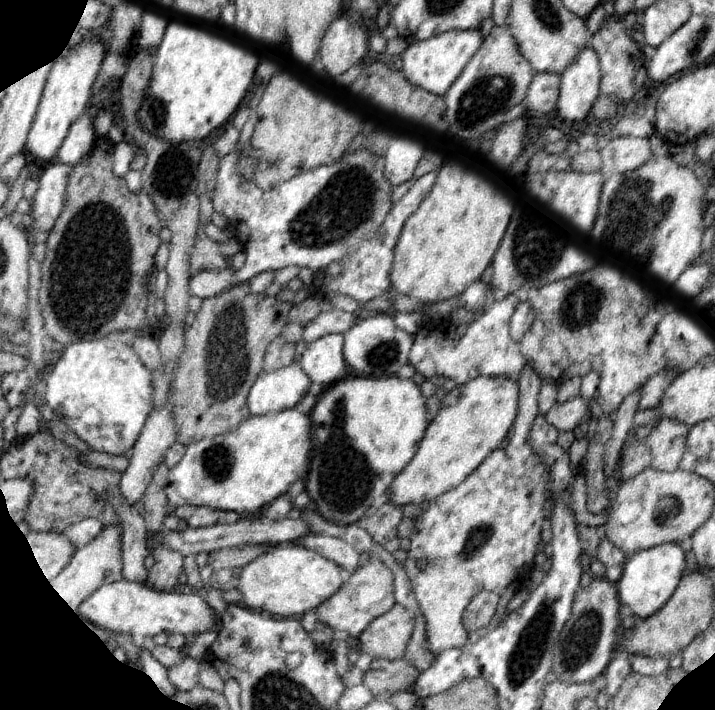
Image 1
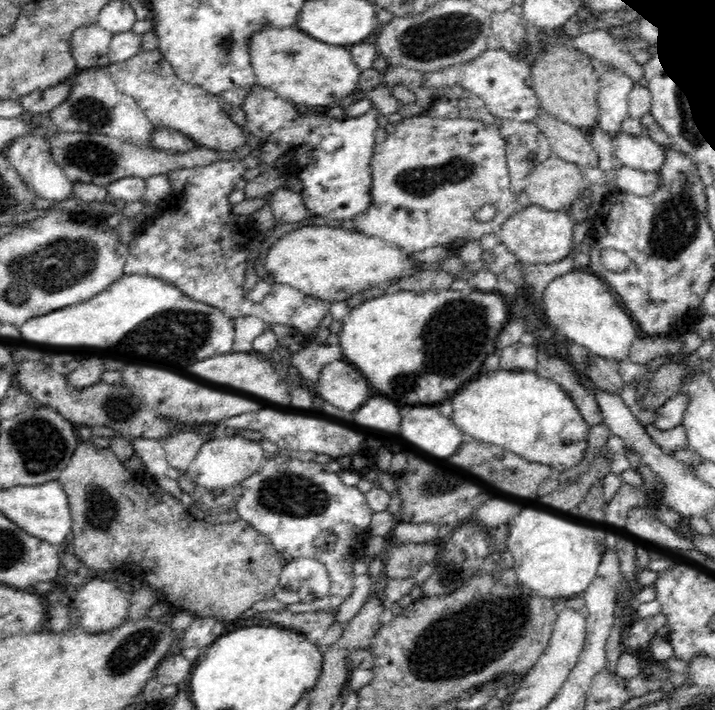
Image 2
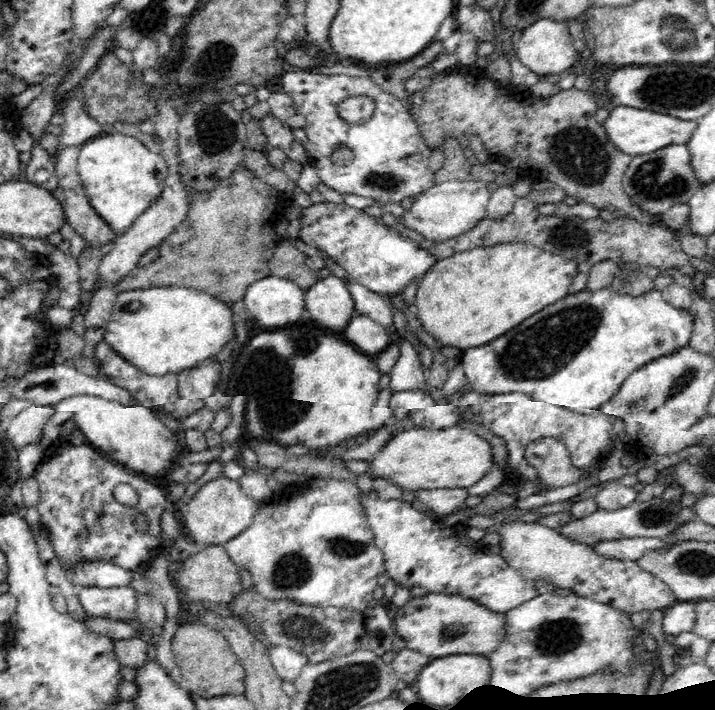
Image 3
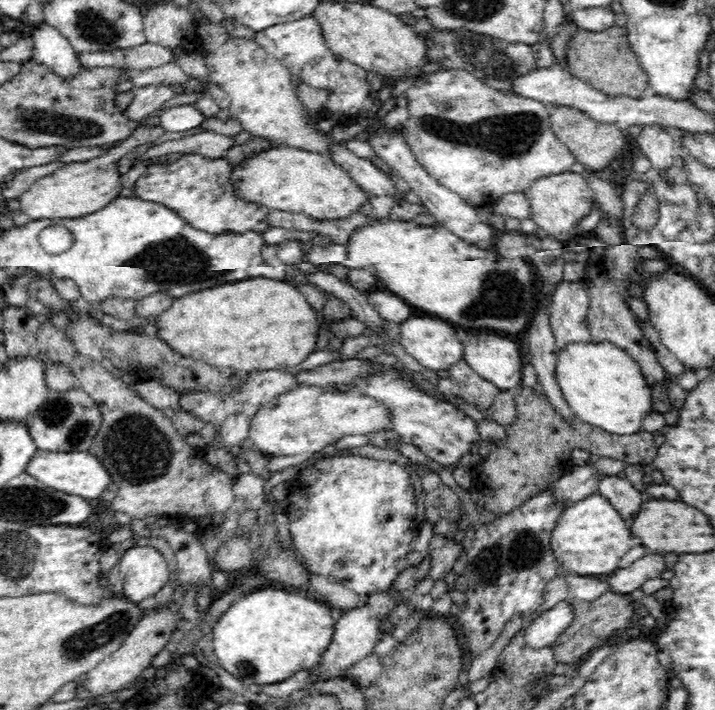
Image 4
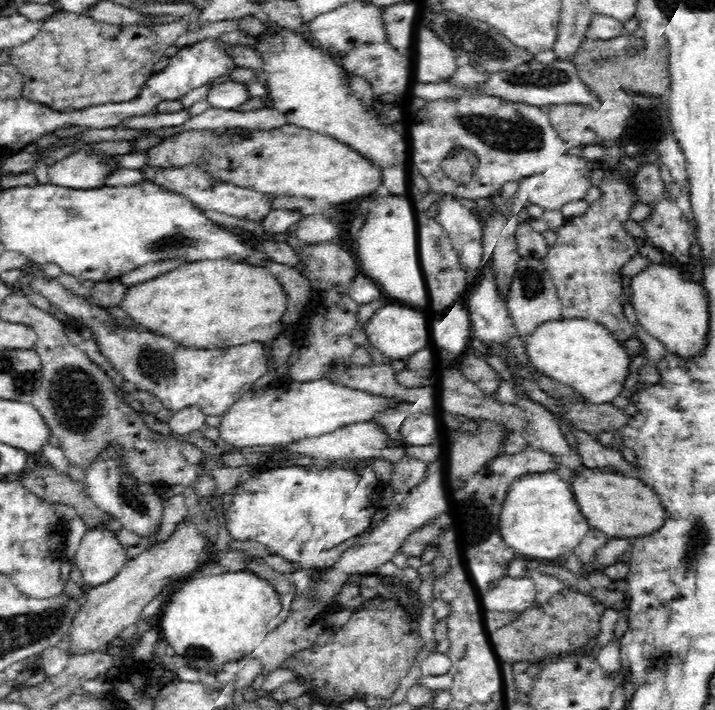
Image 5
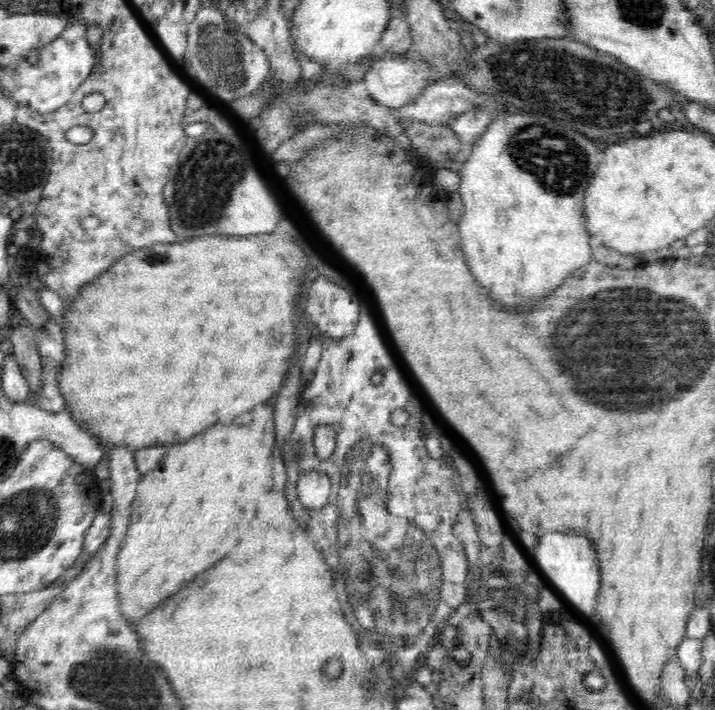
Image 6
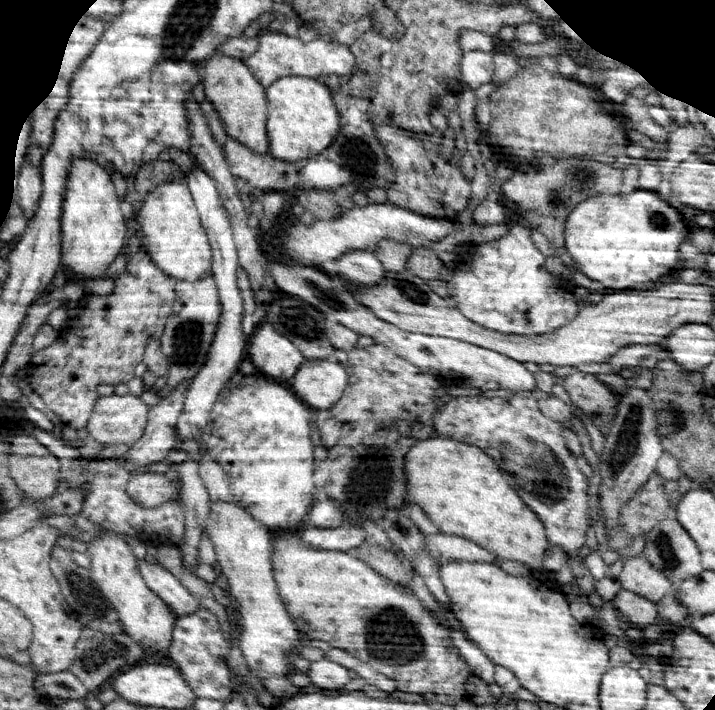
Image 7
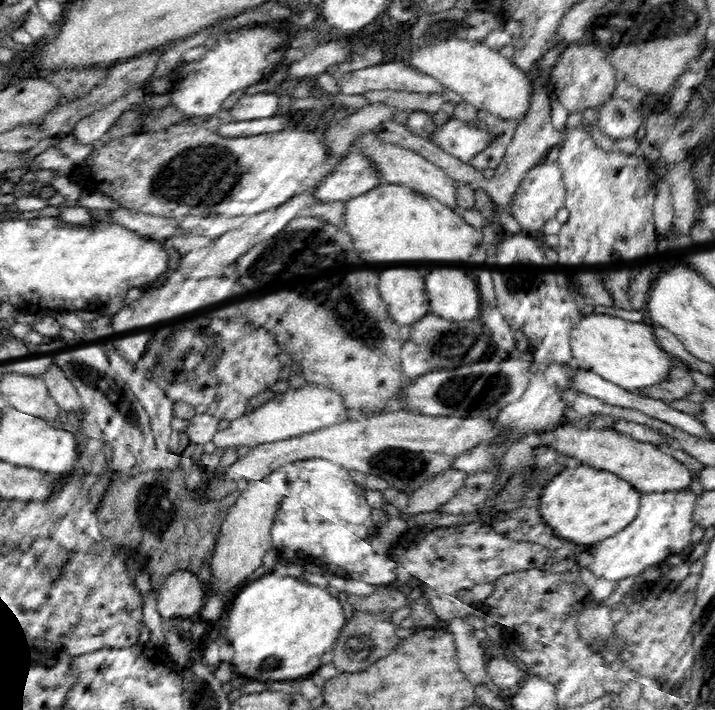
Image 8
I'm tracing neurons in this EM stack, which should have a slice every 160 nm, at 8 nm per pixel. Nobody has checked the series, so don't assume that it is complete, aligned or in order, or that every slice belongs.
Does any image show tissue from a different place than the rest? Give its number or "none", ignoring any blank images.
6

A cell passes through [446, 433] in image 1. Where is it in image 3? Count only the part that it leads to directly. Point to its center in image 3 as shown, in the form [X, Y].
[455, 457]

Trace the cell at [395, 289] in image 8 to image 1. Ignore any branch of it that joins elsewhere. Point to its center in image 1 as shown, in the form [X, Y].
[321, 361]

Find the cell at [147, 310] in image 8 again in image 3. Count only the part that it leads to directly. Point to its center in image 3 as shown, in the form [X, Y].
[467, 298]

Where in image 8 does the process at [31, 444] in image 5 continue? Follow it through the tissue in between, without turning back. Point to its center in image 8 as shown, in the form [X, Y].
[27, 440]

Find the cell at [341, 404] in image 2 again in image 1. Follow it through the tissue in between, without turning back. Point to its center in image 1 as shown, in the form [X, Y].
[372, 345]

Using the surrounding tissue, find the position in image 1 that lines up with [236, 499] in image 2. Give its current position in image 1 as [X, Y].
[357, 152]

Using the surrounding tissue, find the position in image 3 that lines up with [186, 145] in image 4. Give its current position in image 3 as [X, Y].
[585, 474]

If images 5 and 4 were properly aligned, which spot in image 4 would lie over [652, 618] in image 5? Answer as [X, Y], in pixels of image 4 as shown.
[696, 617]

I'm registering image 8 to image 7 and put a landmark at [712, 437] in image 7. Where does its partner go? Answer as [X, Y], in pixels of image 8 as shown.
[116, 521]

